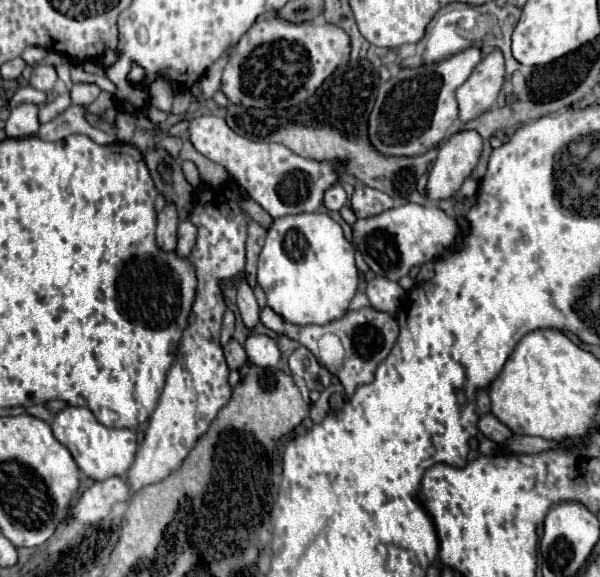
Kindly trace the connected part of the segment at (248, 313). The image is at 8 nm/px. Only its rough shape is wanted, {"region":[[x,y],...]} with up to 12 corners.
{"region":[[245,281],[237,289],[237,309],[247,329],[259,325],[253,289]]}

